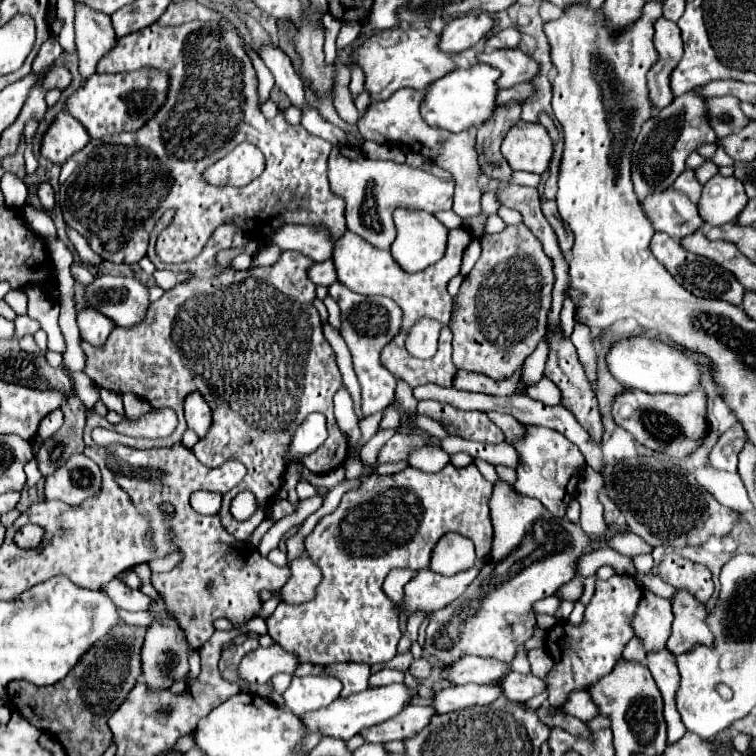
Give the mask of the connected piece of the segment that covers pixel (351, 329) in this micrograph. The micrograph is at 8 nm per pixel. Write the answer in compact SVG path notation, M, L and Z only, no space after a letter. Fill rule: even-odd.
M341 282L331 284L329 296L339 304L341 308L341 336L347 342L351 356L353 356L353 368L357 374L357 380L361 384L361 410L363 416L371 416L375 412L381 412L393 402L395 392L395 378L389 370L381 364L381 348L397 334L401 326L401 310L391 298L385 296L363 296L357 292L351 292ZM353 306L355 306L355 318L353 318Z

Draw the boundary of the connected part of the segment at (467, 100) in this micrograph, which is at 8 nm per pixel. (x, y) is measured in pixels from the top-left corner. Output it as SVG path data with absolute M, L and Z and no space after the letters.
M475 64L469 68L457 68L443 78L435 80L425 90L425 100L421 102L421 116L429 126L443 128L449 132L461 132L471 126L481 126L495 108L497 86L495 80L499 72L489 64Z

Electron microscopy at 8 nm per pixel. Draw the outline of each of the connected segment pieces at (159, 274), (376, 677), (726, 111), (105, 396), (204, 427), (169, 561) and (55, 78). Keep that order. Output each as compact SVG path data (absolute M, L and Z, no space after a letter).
M157 270L153 274L157 286L161 286L163 290L169 290L169 288L175 288L177 284L181 284L181 280L189 280L189 274L187 272L171 272L171 270Z
M379 670L375 674L371 674L369 678L369 686L389 686L389 684L397 684L397 682L403 682L403 672L399 670Z
M723 96L723 98L713 98L709 100L707 108L709 108L709 120L711 120L711 128L715 130L715 134L719 138L729 136L733 132L739 132L741 128L745 128L745 124L749 124L749 116L743 114L739 100L733 100L733 96Z
M103 388L100 389L101 401L107 406L108 409L113 410L121 415L125 415L120 395L115 392L109 392Z
M191 392L189 396L185 396L183 408L185 408L187 426L191 430L195 430L199 438L205 436L205 432L209 430L209 424L211 424L211 408L205 404L205 398L197 392Z
M171 554L171 556L167 556L167 558L151 560L151 562L149 562L149 568L151 568L151 572L167 572L167 570L171 570L171 568L177 564L177 560L179 560L179 556Z
M53 64L53 68L49 68L49 72L45 72L45 80L43 80L43 90L51 90L51 88L61 88L65 90L71 82L71 74L63 64Z

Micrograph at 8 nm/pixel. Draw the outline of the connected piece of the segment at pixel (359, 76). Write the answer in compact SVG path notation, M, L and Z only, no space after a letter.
M359 68L351 70L351 84L349 84L349 92L353 96L353 100L363 92L363 72Z

